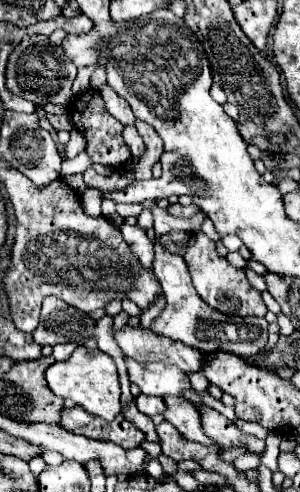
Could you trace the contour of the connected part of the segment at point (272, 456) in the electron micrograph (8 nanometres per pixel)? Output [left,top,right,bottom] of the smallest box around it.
[261,432,283,472]

